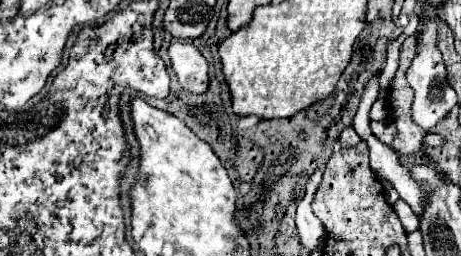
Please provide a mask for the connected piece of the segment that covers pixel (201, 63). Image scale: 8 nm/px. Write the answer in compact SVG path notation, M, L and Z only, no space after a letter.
M174 42L168 48L172 68L184 90L202 94L208 88L208 64L198 48L190 42Z

